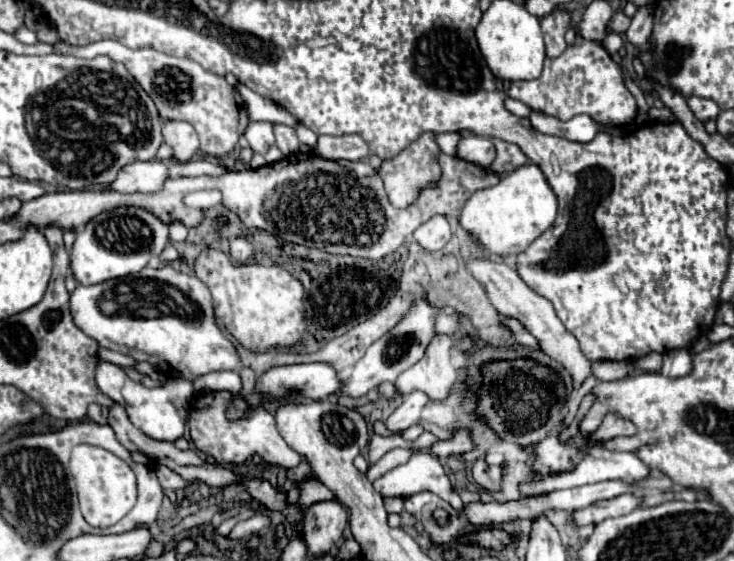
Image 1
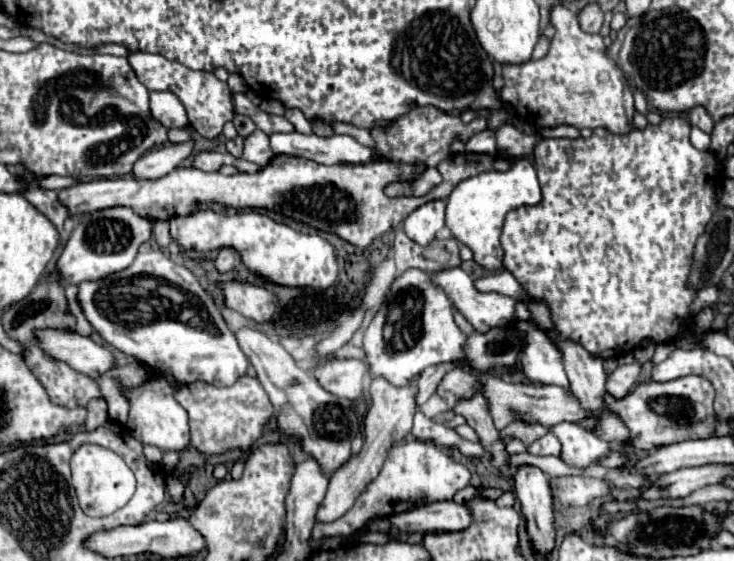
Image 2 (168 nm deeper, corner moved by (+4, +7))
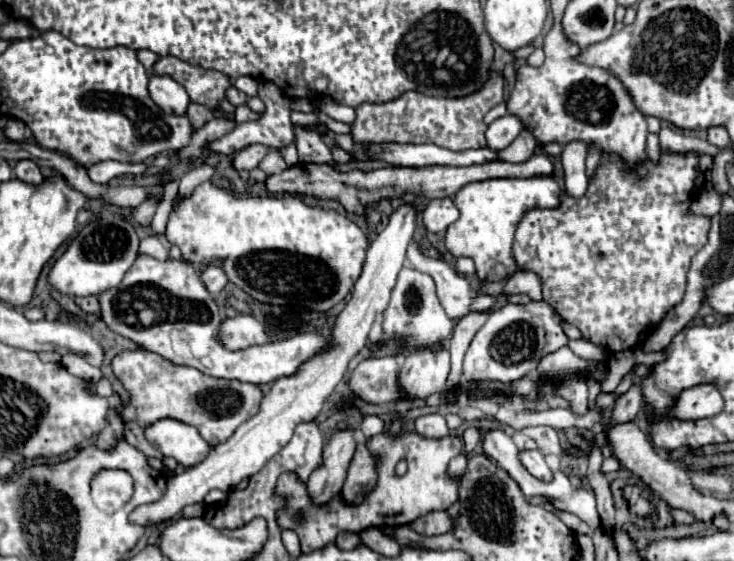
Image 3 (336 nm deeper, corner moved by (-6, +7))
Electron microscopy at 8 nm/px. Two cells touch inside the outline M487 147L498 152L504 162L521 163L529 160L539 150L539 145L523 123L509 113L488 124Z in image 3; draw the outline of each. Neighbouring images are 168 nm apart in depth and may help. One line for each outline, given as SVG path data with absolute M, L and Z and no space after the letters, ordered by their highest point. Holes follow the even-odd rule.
M507 113L506 116L497 118L493 123L488 124L486 130L487 147L499 153L500 150L504 150L512 144L523 130L524 126L521 120L517 116Z
M524 129L512 144L500 150L498 157L504 162L521 163L529 160L538 150L539 145L535 137Z

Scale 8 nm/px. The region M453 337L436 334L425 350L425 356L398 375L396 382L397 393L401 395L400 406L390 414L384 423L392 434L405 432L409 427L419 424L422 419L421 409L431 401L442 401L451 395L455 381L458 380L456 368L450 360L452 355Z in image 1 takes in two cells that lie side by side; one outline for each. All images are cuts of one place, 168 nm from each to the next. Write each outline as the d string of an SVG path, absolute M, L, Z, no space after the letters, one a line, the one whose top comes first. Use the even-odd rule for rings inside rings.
M436 334L425 350L425 356L398 375L397 393L403 397L412 391L423 391L431 401L442 401L451 395L458 380L450 360L453 337Z
M416 390L404 395L400 401L400 406L390 414L384 423L386 428L392 434L397 434L419 424L419 419L422 419L421 409L430 402L430 397L423 391Z

